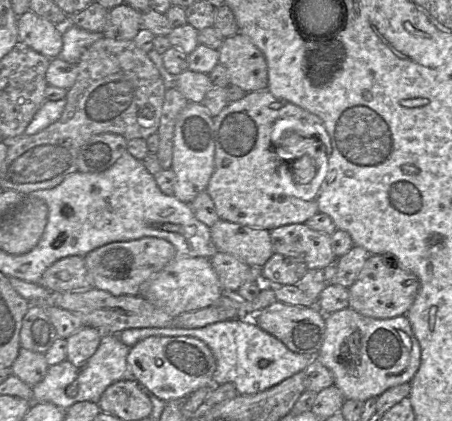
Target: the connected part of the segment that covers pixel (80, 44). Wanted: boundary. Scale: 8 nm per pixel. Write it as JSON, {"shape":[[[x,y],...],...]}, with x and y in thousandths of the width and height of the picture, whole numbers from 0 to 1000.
{"shape":[[[144,59],[137,64],[139,112],[128,138],[170,154],[188,119],[223,90],[226,76],[199,76],[168,59]]]}

